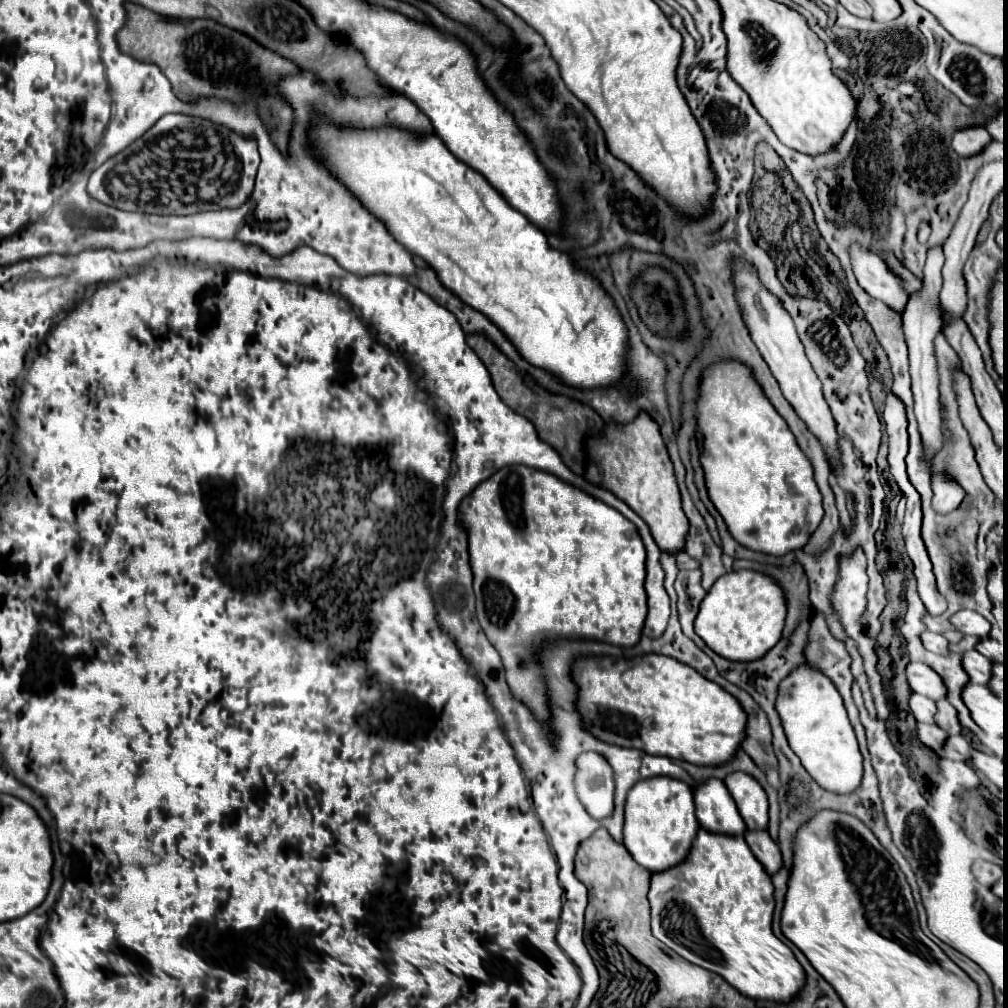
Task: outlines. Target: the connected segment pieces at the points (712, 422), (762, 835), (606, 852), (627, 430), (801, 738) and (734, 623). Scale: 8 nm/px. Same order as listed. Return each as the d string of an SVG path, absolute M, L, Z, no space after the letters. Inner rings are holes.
M731 360L711 366L705 372L697 414L697 430L703 436L701 464L705 470L707 490L715 508L725 518L733 538L751 550L775 556L803 548L823 518L821 492L815 482L815 470L811 460L799 448L787 422L777 414L759 384L753 380L751 370Z
M745 832L745 840L751 848L751 852L755 854L755 858L763 864L763 868L767 870L767 874L777 874L783 868L783 856L779 846L771 840L771 836L767 832Z
M599 828L591 838L579 844L577 854L575 854L575 876L589 890L589 906L585 912L585 934L593 934L595 926L603 920L609 926L615 926L615 930L631 930L631 926L639 926L639 930L651 930L651 910L649 910L649 900L647 900L651 874L647 874L647 870L631 858L627 848L617 844L605 828Z
M641 414L633 424L615 426L605 424L605 436L585 442L587 446L587 478L597 480L599 486L613 492L619 500L631 506L649 526L657 546L675 556L685 548L689 520L681 508L681 494L673 470L673 462L659 434L659 426Z
M807 666L797 668L779 686L775 704L791 750L799 756L803 768L823 790L833 794L853 794L863 780L863 756L857 748L855 732L849 724L843 700L831 680Z
M733 570L715 580L695 618L695 632L719 656L735 662L757 660L779 640L787 618L787 598L781 584L757 570Z

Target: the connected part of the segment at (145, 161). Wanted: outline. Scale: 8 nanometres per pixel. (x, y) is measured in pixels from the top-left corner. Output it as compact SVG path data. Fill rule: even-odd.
M167 114L137 138L125 152L111 156L89 178L87 192L103 204L121 210L139 210L151 214L195 214L201 210L241 206L253 192L253 182L259 166L259 150L253 138L241 138L235 130L219 126L209 118L189 114Z

